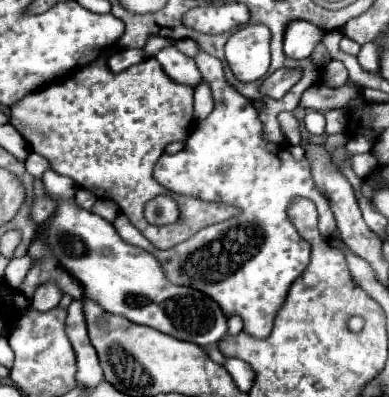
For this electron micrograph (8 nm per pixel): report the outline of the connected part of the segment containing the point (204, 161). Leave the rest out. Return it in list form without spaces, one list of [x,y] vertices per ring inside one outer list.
[[[198,48],[194,62],[198,64],[198,70],[202,72],[204,80],[212,88],[214,110],[206,120],[196,124],[196,128],[190,134],[184,150],[180,150],[178,154],[164,154],[156,162],[154,178],[158,182],[162,182],[172,192],[198,196],[200,200],[228,202],[232,206],[238,206],[242,210],[242,214],[228,220],[228,222],[210,224],[210,226],[202,228],[200,232],[196,232],[192,238],[180,242],[178,246],[174,246],[174,258],[172,258],[172,248],[170,250],[156,250],[140,234],[140,230],[128,222],[128,218],[124,214],[120,214],[114,220],[114,228],[118,230],[122,240],[126,240],[132,246],[144,248],[154,258],[158,258],[158,262],[162,264],[162,268],[166,272],[166,278],[172,284],[186,284],[190,288],[198,288],[200,292],[206,292],[206,296],[210,296],[218,306],[222,306],[222,312],[226,318],[230,318],[230,316],[242,318],[246,334],[250,334],[254,338],[266,338],[272,332],[274,318],[276,318],[278,310],[282,308],[292,282],[304,272],[304,268],[308,266],[308,260],[310,260],[310,252],[312,252],[310,244],[298,236],[296,228],[290,224],[290,220],[286,216],[286,208],[288,208],[292,196],[306,196],[316,204],[318,214],[320,214],[320,234],[324,238],[328,238],[336,230],[336,220],[328,208],[326,198],[314,186],[308,162],[306,160],[296,162],[286,148],[278,148],[278,146],[274,148],[262,140],[262,136],[260,136],[262,124],[256,116],[256,108],[252,106],[252,102],[248,98],[240,96],[236,92],[236,88],[232,88],[226,82],[224,72],[222,72],[222,62],[216,60],[214,56],[210,56],[208,52],[204,52],[202,48]]]

